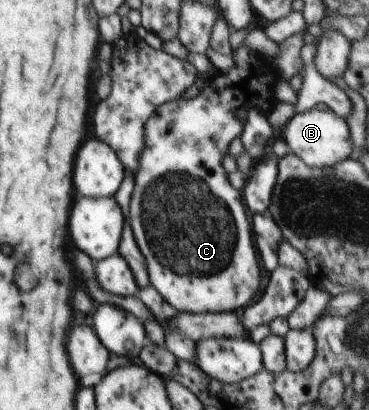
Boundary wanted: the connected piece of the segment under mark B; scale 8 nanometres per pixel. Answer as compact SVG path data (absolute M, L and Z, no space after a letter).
M311 109L301 114L296 114L284 126L284 138L290 153L297 155L306 165L315 168L335 166L353 154L350 129L343 117L330 110Z

